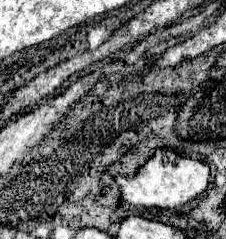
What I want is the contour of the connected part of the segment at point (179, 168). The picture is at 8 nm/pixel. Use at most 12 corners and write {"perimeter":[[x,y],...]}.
{"perimeter":[[169,148],[117,176],[137,208],[181,208],[209,186],[209,166]]}

